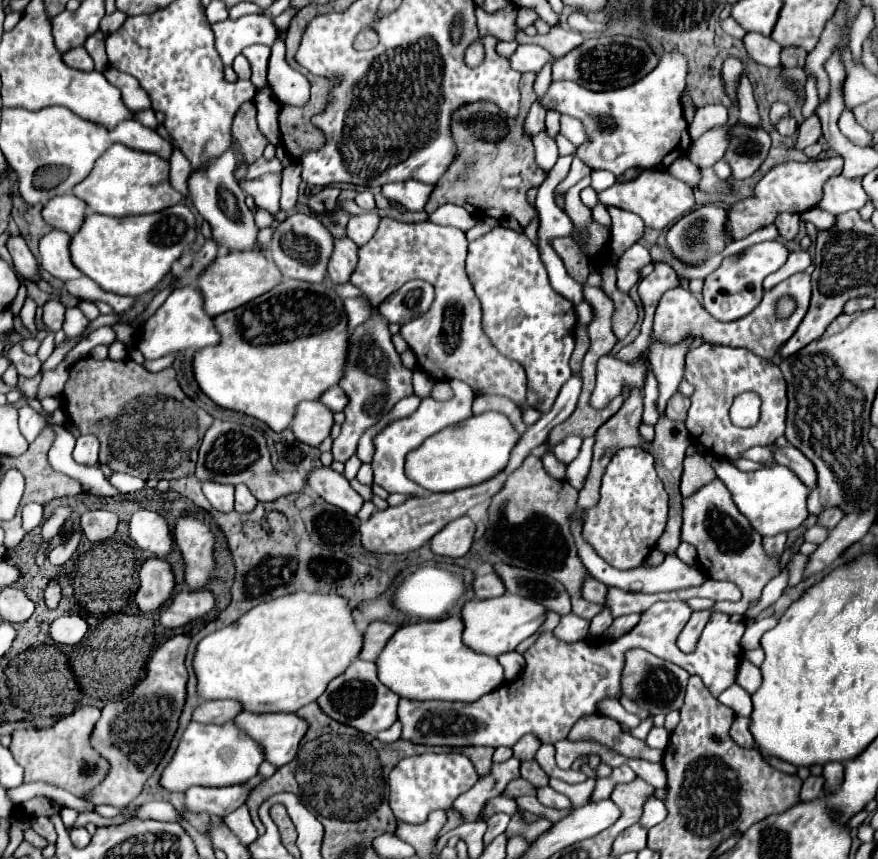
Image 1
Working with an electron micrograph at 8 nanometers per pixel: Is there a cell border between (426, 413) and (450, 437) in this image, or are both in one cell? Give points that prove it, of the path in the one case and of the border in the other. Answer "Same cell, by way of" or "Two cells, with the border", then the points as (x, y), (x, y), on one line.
Two cells, with the border (405, 469), (408, 453), (421, 447), (428, 437), (439, 433), (442, 429), (446, 429), (446, 427), (452, 427), (452, 425), (465, 422), (473, 414)

